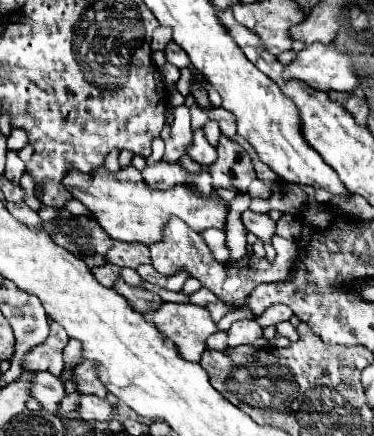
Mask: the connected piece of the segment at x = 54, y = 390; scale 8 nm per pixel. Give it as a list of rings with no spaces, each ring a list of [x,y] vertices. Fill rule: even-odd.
[[[38,373],[34,379],[34,387],[32,387],[32,395],[42,403],[42,407],[46,411],[58,413],[60,401],[66,397],[66,389],[64,389],[64,381],[60,375],[52,375],[52,373]]]

